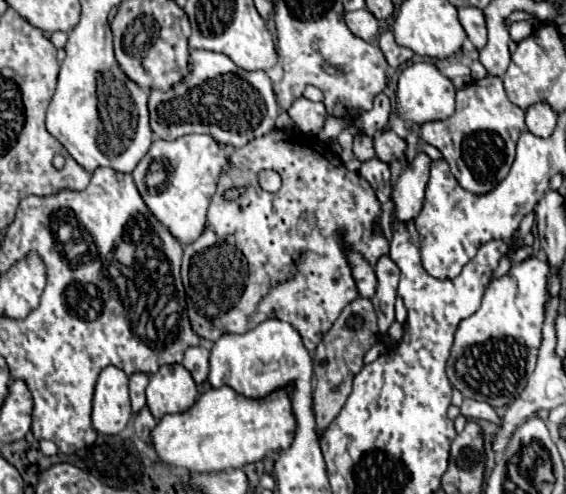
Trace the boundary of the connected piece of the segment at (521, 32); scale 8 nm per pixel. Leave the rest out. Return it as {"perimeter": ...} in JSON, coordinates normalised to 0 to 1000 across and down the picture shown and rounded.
{"perimeter":[[[913,43],[899,55],[899,71],[906,83],[920,83],[928,75],[935,75],[945,59],[945,43]]]}

